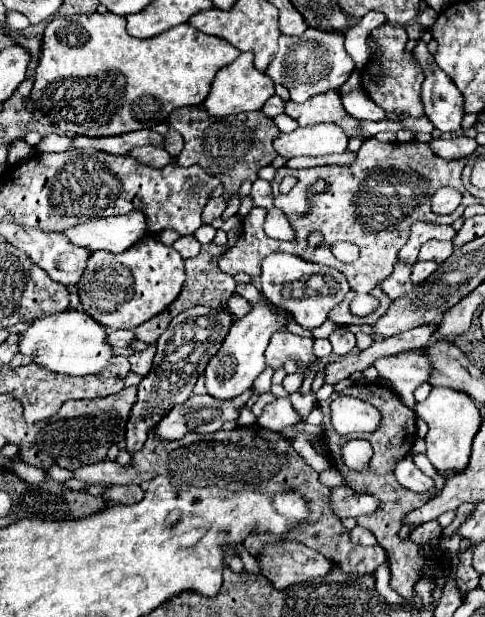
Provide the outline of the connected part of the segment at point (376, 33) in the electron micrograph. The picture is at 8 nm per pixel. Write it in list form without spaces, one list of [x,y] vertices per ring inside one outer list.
[[[382,24],[372,30],[372,40],[380,48],[380,58],[368,60],[362,72],[362,88],[364,92],[386,112],[402,110],[414,118],[424,116],[422,100],[420,100],[420,88],[424,82],[424,72],[416,64],[412,52],[406,52],[406,42],[408,34],[404,26],[392,26],[392,24]]]

